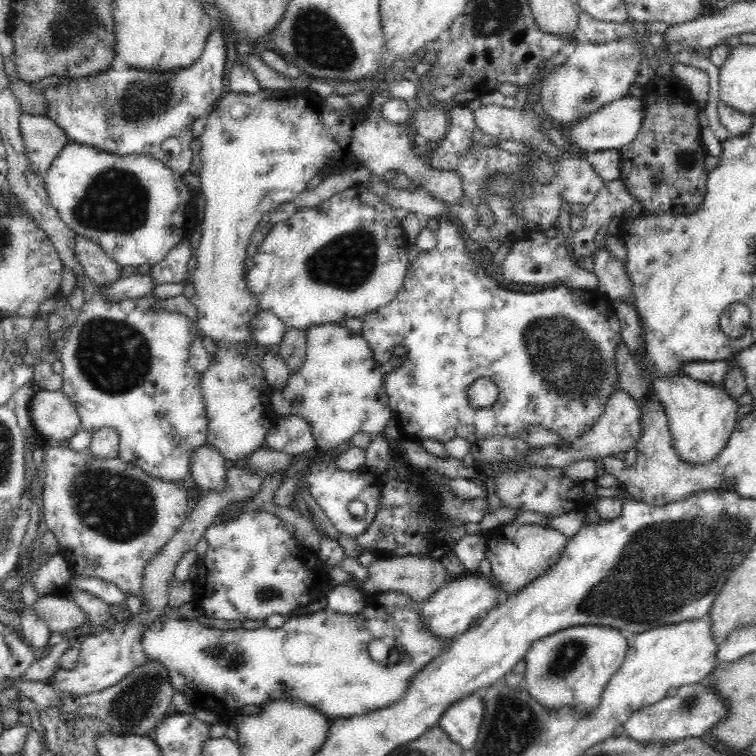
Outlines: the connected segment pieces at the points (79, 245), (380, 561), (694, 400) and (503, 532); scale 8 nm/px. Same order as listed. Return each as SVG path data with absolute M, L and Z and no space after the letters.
M75 236L75 255L93 285L115 283L120 278L120 265L110 260L89 237Z
M414 555L395 557L379 556L371 564L369 569L370 576L365 582L366 594L398 591L414 600L414 602L421 604L450 580L450 574L443 567L441 560Z
M684 374L656 378L650 386L666 411L677 456L694 467L714 460L723 451L736 426L736 412L740 407L737 399L732 398L722 384L692 380L692 377Z
M509 525L490 530L484 536L487 542L485 556L491 564L492 578L499 583L505 596L514 595L530 584L560 558L566 546L566 536L548 526Z

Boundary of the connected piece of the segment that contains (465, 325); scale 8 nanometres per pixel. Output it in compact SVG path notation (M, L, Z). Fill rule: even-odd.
M444 216L435 217L437 220L437 246L428 251L420 251L416 260L409 264L404 284L401 290L396 293L389 304L363 315L363 329L361 333L369 342L373 352L373 359L377 366L381 366L385 359L393 359L393 350L402 346L406 349L406 356L398 366L394 366L384 377L384 388L388 395L388 402L393 410L393 418L401 430L402 436L415 442L422 442L424 439L432 439L445 444L456 437L462 437L470 444L487 437L516 437L520 438L520 432L527 432L530 426L540 426L550 432L556 433L560 437L561 444L570 444L579 439L604 412L606 403L610 400L612 393L618 387L619 376L616 364L617 348L624 343L621 333L619 319L616 317L616 309L612 300L597 288L585 291L580 288L568 288L567 286L557 286L543 291L526 293L522 291L512 291L504 288L498 280L487 275L482 265L469 257L469 253L464 241L464 233L460 232L459 224L455 221L445 219ZM488 376L496 386L499 394L496 402L489 407L475 408L468 401L468 388L477 378Z

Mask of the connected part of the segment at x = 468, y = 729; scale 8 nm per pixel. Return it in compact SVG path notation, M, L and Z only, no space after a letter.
M476 690L471 696L456 700L437 724L464 750L470 750L476 744L479 727L483 723L483 694L484 690Z

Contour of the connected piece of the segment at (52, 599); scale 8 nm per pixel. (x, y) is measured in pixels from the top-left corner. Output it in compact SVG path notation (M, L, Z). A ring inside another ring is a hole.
M55 593L40 597L33 604L34 612L46 621L51 632L78 628L86 623L84 611L75 603L72 596L56 596Z

